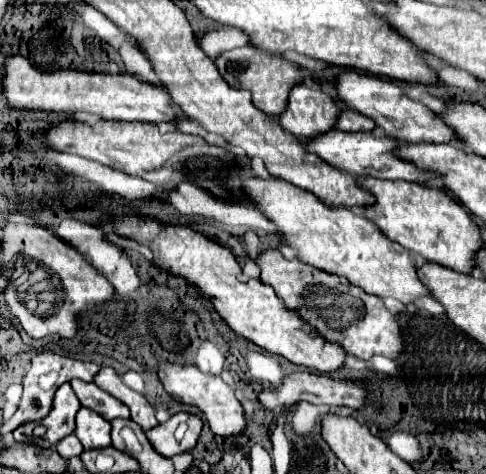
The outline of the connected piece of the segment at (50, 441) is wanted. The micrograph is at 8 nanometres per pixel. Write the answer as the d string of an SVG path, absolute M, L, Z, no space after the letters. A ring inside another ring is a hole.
M64 383L58 391L56 391L56 397L54 397L54 405L52 405L52 413L44 419L44 421L38 421L38 423L30 423L22 435L24 437L14 437L16 443L24 443L24 445L36 445L40 449L50 449L54 447L58 441L62 441L66 435L74 433L74 419L76 419L76 413L80 409L80 401L76 399L70 383ZM38 425L42 425L46 431L44 435L34 435L32 429L36 429Z

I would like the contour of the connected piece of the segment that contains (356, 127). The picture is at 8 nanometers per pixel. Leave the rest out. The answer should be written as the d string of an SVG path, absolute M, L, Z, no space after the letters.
M352 109L342 111L338 117L338 123L336 123L336 129L340 129L340 131L372 131L374 127L376 127L376 123L370 117L362 115L358 111L352 111Z

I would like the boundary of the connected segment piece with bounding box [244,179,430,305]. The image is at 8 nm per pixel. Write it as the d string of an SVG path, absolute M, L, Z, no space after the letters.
M248 179L244 181L244 191L248 199L282 231L284 245L298 249L300 261L332 275L346 277L352 285L370 295L394 297L404 305L430 295L416 275L418 259L402 245L390 241L360 213L344 207L330 209L310 191L294 187L282 179Z

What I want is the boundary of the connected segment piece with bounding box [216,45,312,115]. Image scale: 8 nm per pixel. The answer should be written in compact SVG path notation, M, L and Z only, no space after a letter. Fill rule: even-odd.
M246 45L246 47L240 47L240 49L232 49L232 51L226 51L222 53L218 59L216 59L216 65L218 65L218 71L220 75L224 77L224 81L228 81L230 87L234 89L248 89L252 91L252 101L254 105L268 113L268 115L282 115L286 105L288 105L288 95L292 91L294 85L298 85L300 81L306 81L306 79L312 79L310 73L306 73L298 63L282 57L282 55L272 55L272 53L266 53L266 51L260 51L252 45ZM228 63L242 63L246 65L242 71L228 71Z

